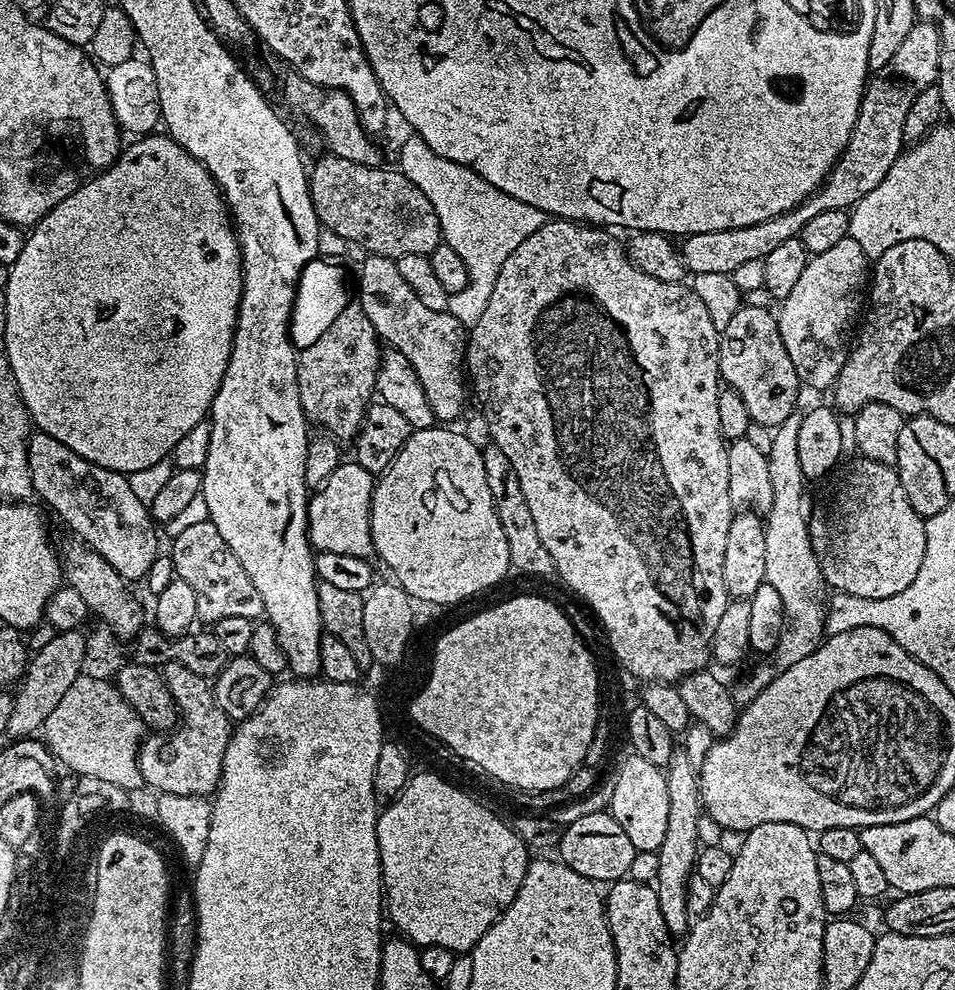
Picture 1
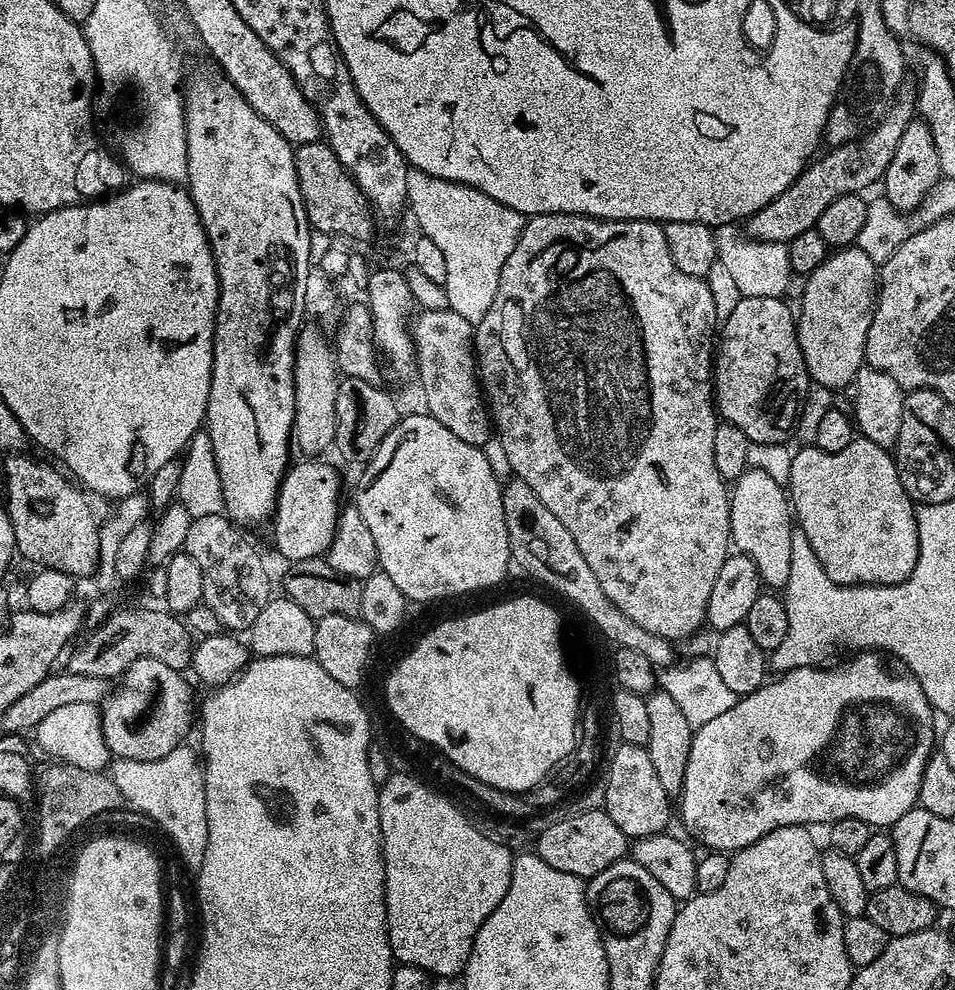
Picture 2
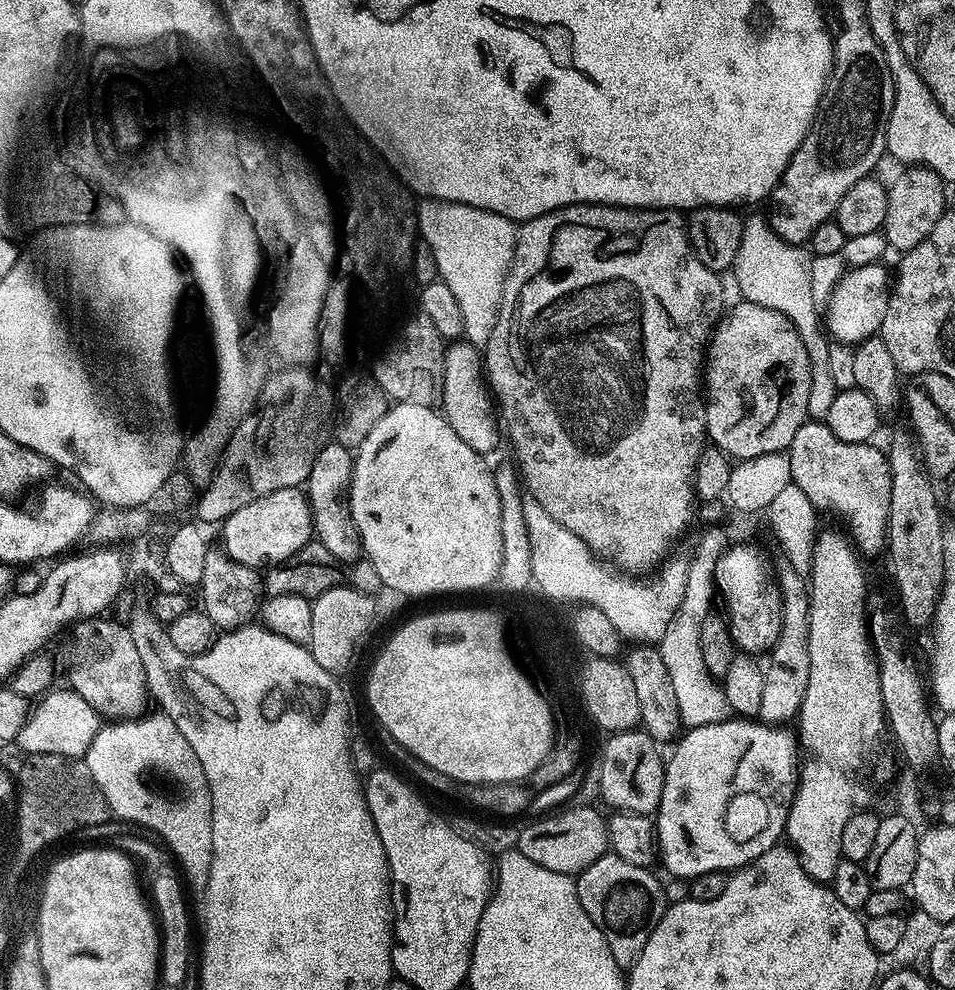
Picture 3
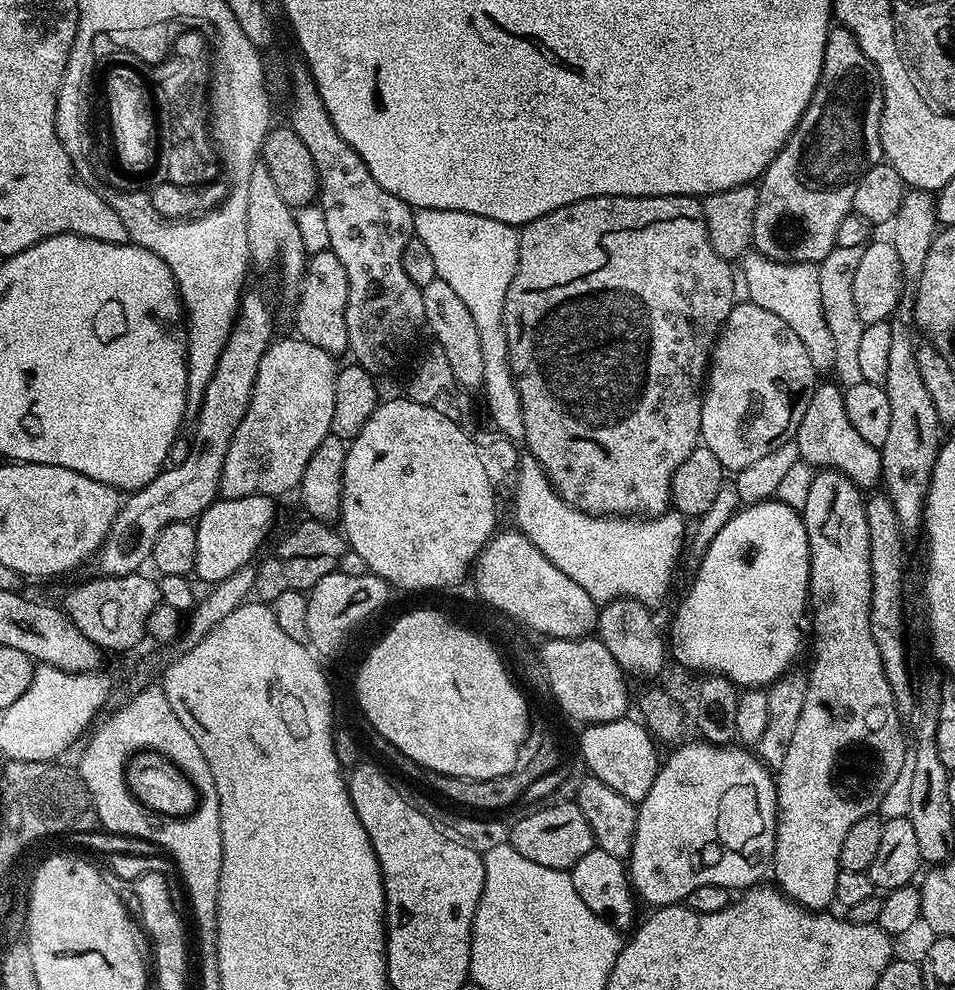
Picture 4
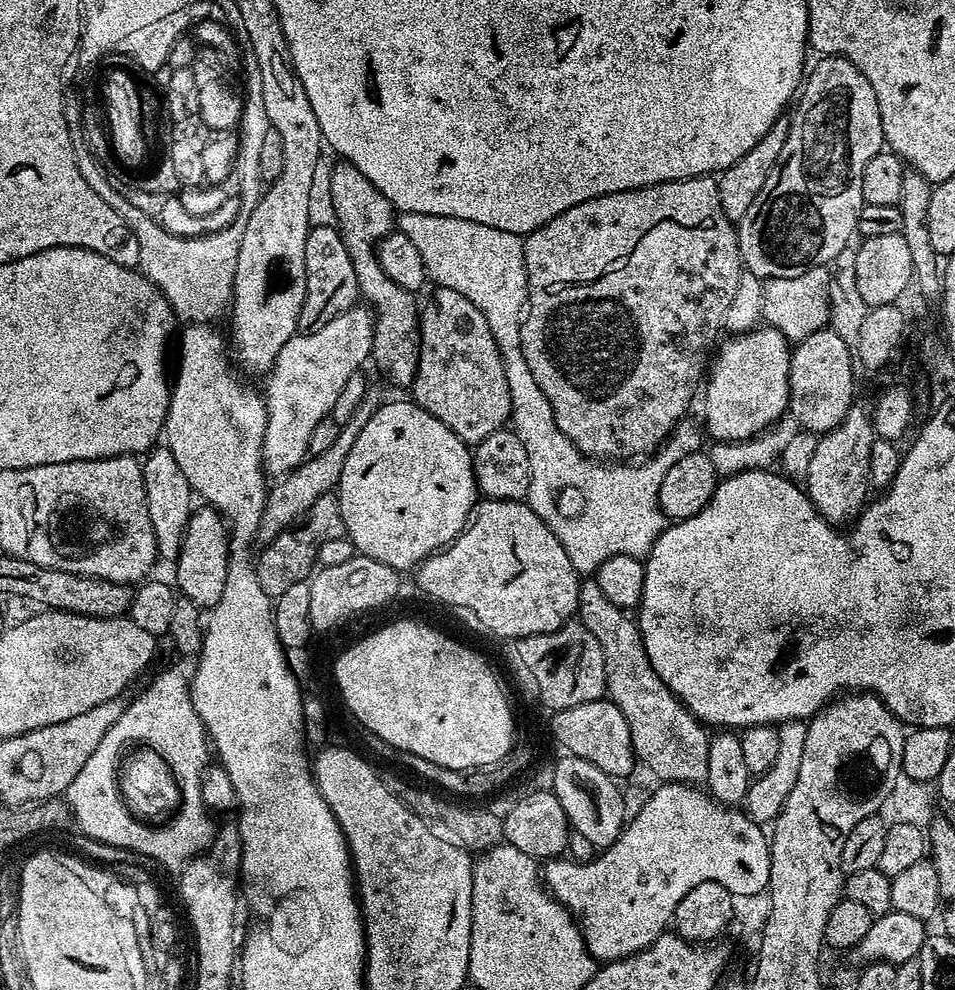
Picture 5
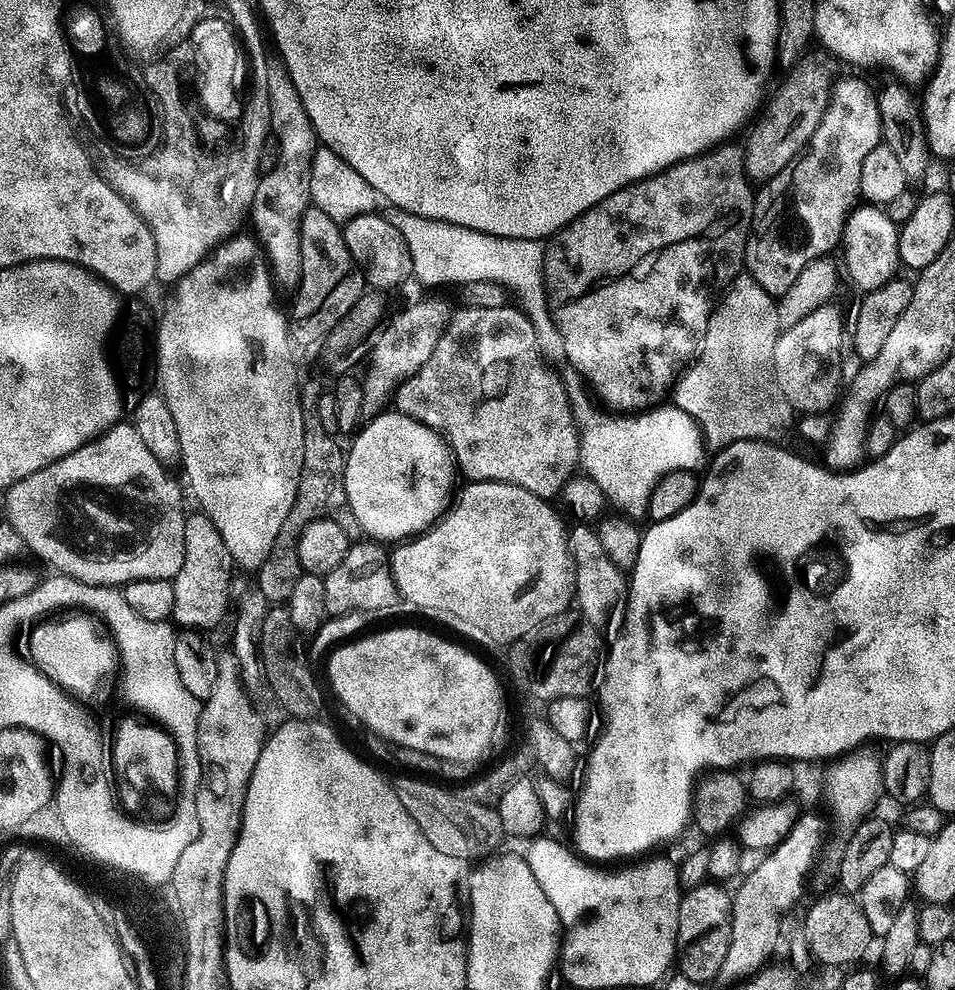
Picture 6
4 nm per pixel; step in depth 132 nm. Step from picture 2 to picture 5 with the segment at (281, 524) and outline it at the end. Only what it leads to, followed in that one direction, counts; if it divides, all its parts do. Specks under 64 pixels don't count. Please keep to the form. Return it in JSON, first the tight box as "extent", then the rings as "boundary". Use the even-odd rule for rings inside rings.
{"extent":[174,507,230,610],"boundary":[[[200,507],[193,511],[188,529],[184,531],[184,545],[180,547],[180,557],[174,561],[176,568],[174,584],[183,596],[193,600],[200,609],[211,610],[216,607],[222,594],[224,579],[228,573],[230,528],[225,517],[215,508]]]}

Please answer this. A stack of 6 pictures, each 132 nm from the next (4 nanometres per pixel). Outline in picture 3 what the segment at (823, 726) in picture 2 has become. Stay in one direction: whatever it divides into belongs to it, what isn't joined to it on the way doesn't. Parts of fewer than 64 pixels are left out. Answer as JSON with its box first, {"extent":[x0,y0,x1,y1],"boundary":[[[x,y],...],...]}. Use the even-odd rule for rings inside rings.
{"extent":[654,718,798,878],"boundary":[[[729,718],[718,722],[717,724],[707,724],[697,728],[689,728],[675,741],[676,749],[672,752],[672,757],[667,757],[664,766],[664,785],[662,786],[662,798],[654,813],[655,821],[655,839],[658,841],[659,859],[664,859],[664,868],[668,872],[673,872],[676,876],[685,876],[691,878],[701,876],[707,872],[728,872],[737,868],[744,868],[750,862],[754,862],[766,850],[777,847],[776,840],[785,835],[788,826],[788,804],[784,802],[791,801],[798,783],[798,760],[796,764],[796,748],[798,749],[798,740],[795,735],[792,736],[784,726],[773,726],[761,722],[756,718]]]}

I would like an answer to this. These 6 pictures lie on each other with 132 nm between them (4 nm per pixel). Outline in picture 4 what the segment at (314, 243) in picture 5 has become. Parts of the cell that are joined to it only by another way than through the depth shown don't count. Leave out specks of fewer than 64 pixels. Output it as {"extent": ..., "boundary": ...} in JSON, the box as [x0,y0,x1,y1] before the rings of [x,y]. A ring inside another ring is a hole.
{"extent":[295,250,349,354],"boundary":[[[327,250],[307,257],[304,278],[298,288],[300,301],[296,304],[295,335],[299,339],[333,354],[349,351],[346,332],[347,286],[346,269],[338,262],[336,254]]]}

